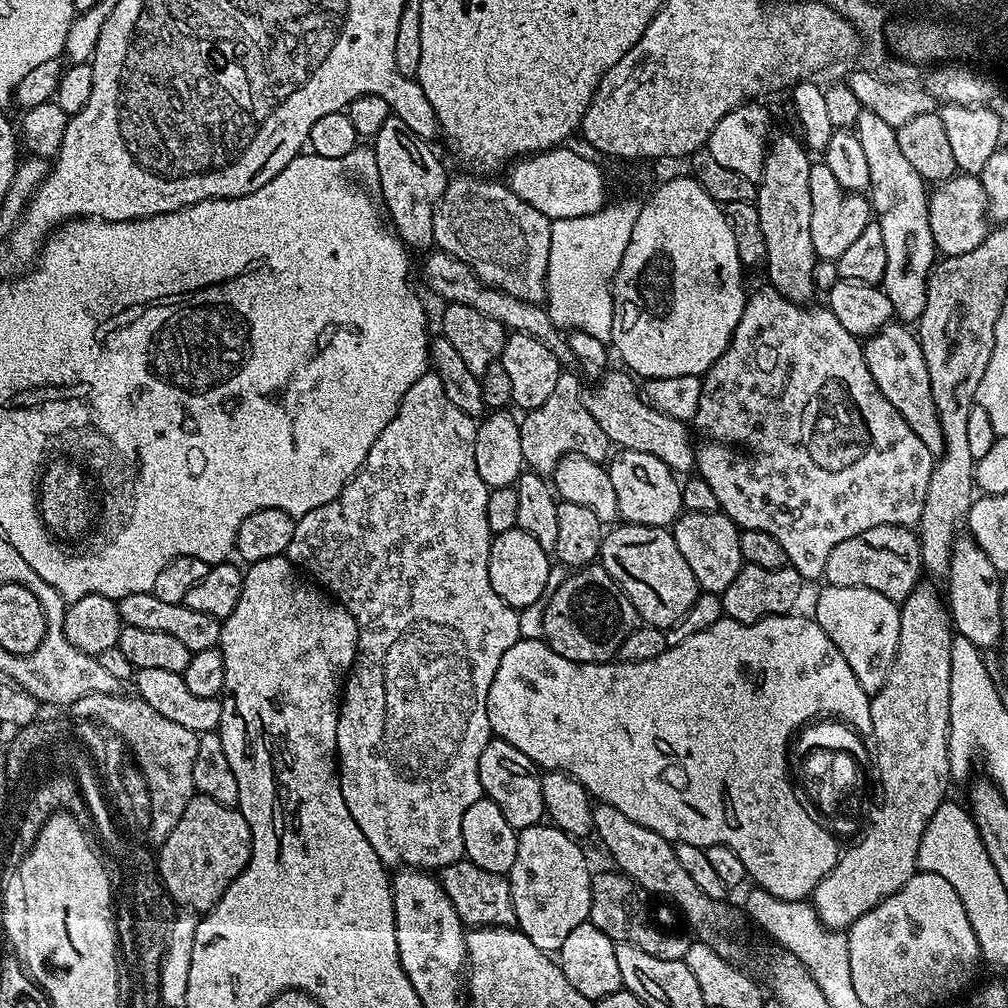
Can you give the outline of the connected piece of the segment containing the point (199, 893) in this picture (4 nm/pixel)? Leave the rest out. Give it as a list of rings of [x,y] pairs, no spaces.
[[[196,794],[186,810],[182,810],[178,826],[159,845],[160,881],[181,909],[203,914],[216,905],[230,882],[242,874],[251,853],[252,835],[243,814],[214,802],[214,798]]]

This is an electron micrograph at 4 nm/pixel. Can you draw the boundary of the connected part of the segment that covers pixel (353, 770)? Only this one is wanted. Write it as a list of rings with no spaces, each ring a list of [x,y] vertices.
[[[431,370],[425,372],[418,382],[414,382],[414,386],[410,386],[410,390],[406,390],[406,398],[402,398],[398,414],[390,426],[378,434],[374,446],[370,446],[370,454],[366,454],[366,462],[355,478],[344,485],[342,494],[338,494],[334,502],[326,502],[326,506],[318,506],[318,510],[310,510],[310,514],[296,520],[294,538],[290,538],[286,553],[301,573],[307,574],[325,593],[335,597],[356,619],[356,661],[343,685],[340,700],[336,735],[338,775],[342,798],[346,798],[350,814],[362,834],[366,835],[370,846],[374,847],[379,860],[388,868],[439,870],[465,857],[462,814],[466,814],[466,810],[470,810],[470,806],[484,796],[484,787],[478,778],[478,758],[482,758],[482,750],[486,750],[488,741],[493,739],[486,710],[490,682],[494,682],[494,674],[498,674],[502,654],[506,654],[506,650],[510,650],[510,646],[514,646],[514,642],[522,636],[520,620],[516,617],[519,616],[517,609],[498,598],[498,594],[494,594],[494,586],[490,586],[488,559],[494,534],[486,522],[486,498],[490,490],[482,478],[478,478],[478,466],[474,462],[476,426],[477,421],[473,417],[462,414],[462,410],[458,410],[458,406],[446,398],[446,390],[442,390],[442,382],[436,373]]]

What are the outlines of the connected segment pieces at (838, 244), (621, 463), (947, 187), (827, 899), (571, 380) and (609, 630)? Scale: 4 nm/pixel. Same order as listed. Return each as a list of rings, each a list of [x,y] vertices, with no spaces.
[[[813,163],[810,170],[810,242],[821,260],[837,260],[866,230],[874,213],[869,197],[858,192],[847,192],[834,178],[830,166]]]
[[[624,450],[619,455],[616,461],[613,459],[607,465],[610,482],[614,482],[614,494],[618,494],[619,519],[655,528],[668,528],[675,524],[676,517],[682,512],[682,484],[672,469],[658,462],[654,454]]]
[[[957,174],[939,181],[928,197],[928,217],[930,234],[934,234],[936,251],[941,257],[957,256],[966,254],[966,250],[974,250],[974,246],[983,242],[990,231],[988,199],[982,190],[979,175]]]
[[[921,582],[899,605],[900,629],[898,630],[898,650],[886,678],[886,686],[871,697],[870,718],[872,719],[871,739],[876,740],[876,768],[880,771],[880,805],[871,812],[876,816],[874,825],[863,829],[860,841],[853,848],[845,847],[840,853],[840,861],[818,882],[812,892],[810,903],[820,916],[820,921],[833,930],[847,930],[862,914],[874,910],[890,894],[894,894],[918,869],[918,846],[922,834],[934,818],[935,811],[949,795],[950,758],[948,757],[948,727],[950,727],[950,652],[954,637],[952,618],[948,615],[945,597],[936,593],[936,588]]]
[[[572,370],[561,371],[558,382],[554,386],[554,394],[542,402],[542,406],[525,411],[519,421],[522,434],[522,458],[531,471],[551,474],[558,461],[566,454],[582,454],[582,458],[599,460],[609,459],[610,445],[606,434],[602,434],[602,426],[594,422],[594,414],[586,406],[585,389],[580,389],[581,377]]]
[[[593,562],[587,568],[573,571],[547,597],[544,608],[544,633],[542,639],[562,658],[570,658],[579,664],[607,664],[619,653],[622,642],[626,642],[626,634],[630,634],[638,626],[636,607],[621,592],[619,586],[610,578],[610,574],[599,563]]]

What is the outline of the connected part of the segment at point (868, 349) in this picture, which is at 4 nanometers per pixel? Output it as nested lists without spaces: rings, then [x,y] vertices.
[[[889,322],[883,324],[873,336],[867,337],[862,344],[866,366],[870,366],[870,374],[890,406],[906,418],[910,430],[922,438],[932,457],[938,458],[944,453],[944,439],[938,422],[938,410],[934,406],[934,394],[930,390],[930,373],[926,371],[926,358],[917,333],[908,328],[911,327],[904,322]]]

